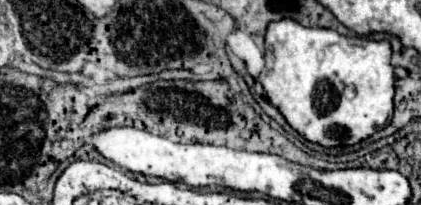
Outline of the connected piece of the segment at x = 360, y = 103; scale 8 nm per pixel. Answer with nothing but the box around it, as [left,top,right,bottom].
[258,18,394,148]

